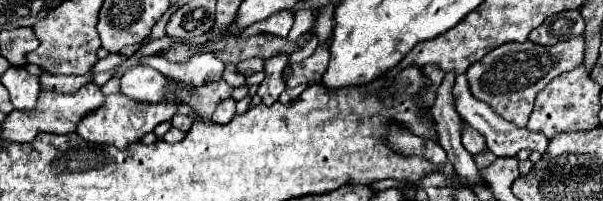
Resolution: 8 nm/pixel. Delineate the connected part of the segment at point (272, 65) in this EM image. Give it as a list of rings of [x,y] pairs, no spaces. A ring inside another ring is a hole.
[[[278,55],[278,57],[272,57],[266,61],[266,65],[264,65],[266,79],[262,81],[262,85],[258,89],[258,95],[260,95],[264,105],[276,103],[280,93],[284,91],[286,85],[282,81],[282,69],[286,63],[288,63],[288,55]]]

